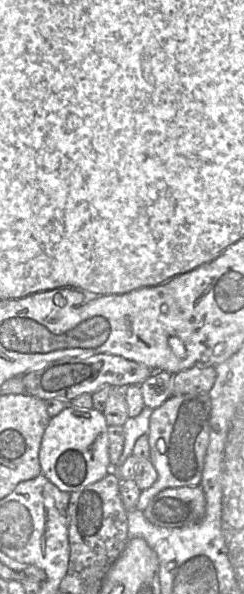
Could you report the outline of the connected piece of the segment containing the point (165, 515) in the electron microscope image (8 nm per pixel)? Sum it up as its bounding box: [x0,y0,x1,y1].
[143,485,206,527]

